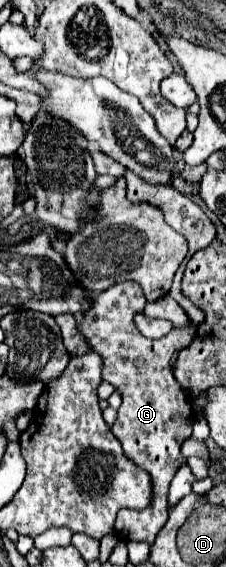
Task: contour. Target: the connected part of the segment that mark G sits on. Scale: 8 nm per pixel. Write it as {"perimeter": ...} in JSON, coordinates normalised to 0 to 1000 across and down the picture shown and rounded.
{"perimeter":[[[540,496],[425,520],[425,538],[372,552],[372,570],[345,580],[381,591],[407,619],[460,630],[451,668],[496,675],[540,697],[522,743],[496,750],[504,767],[531,774],[558,806],[602,813],[673,838],[681,877],[655,898],[540,898],[518,905],[509,935],[562,954],[681,958],[699,937],[743,919],[743,859],[788,824],[823,813],[796,785],[841,771],[858,750],[858,725],[841,700],[788,679],[752,633],[770,619],[814,616],[867,591],[867,573],[841,580],[770,580],[735,594],[673,601],[646,598],[593,573],[593,552],[628,549],[646,524],[602,496]]]}

